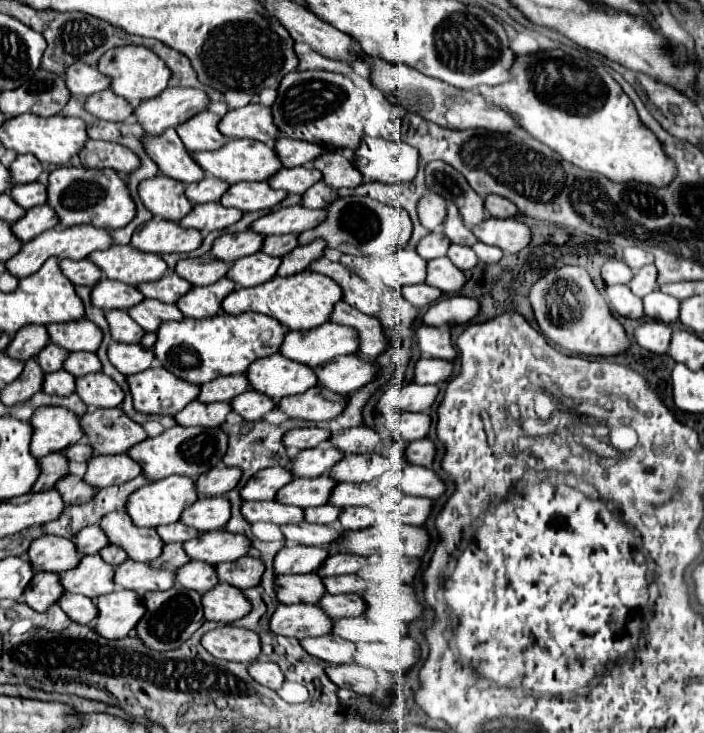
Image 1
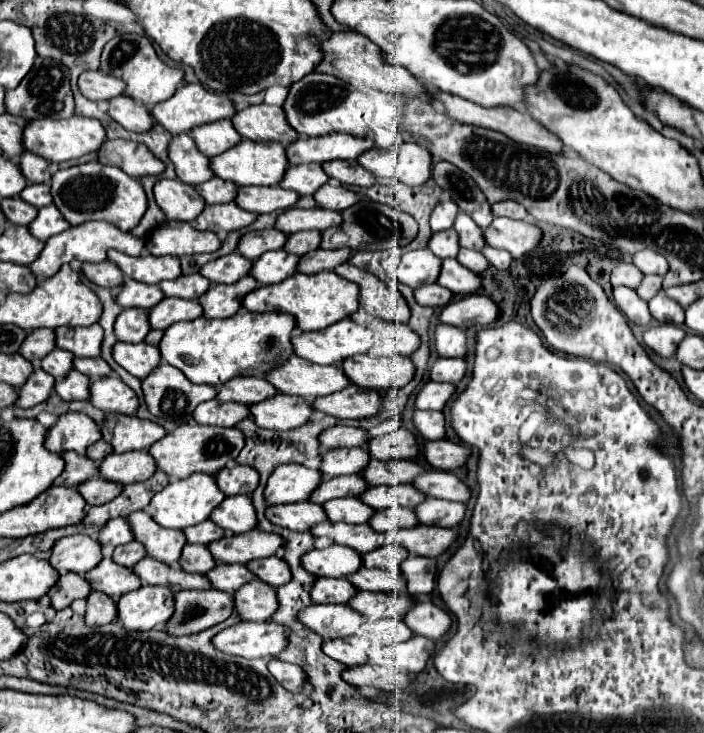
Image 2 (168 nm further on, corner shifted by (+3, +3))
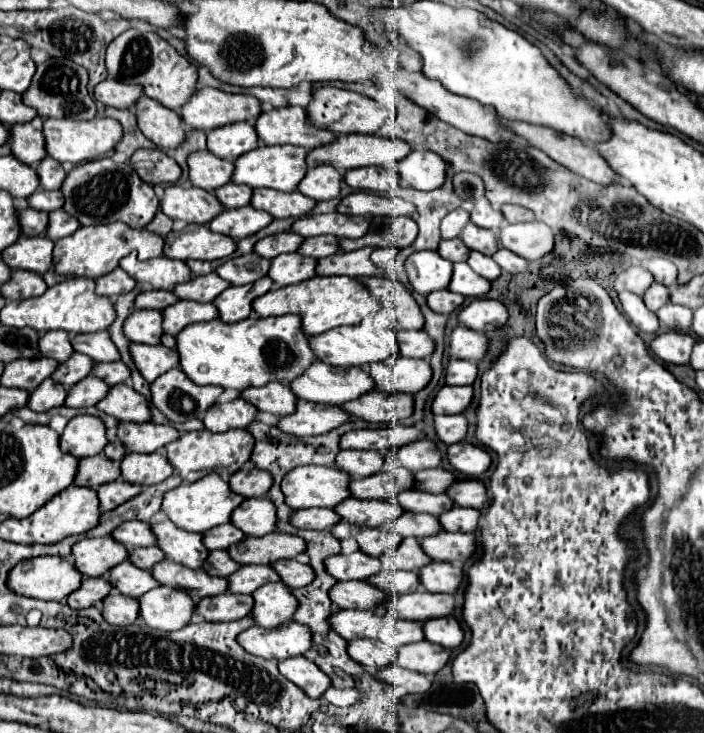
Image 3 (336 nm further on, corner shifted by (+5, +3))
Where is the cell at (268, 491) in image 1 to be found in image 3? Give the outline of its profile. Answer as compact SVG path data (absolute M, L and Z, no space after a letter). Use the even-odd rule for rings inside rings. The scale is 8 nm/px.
M297 466L281 482L285 504L291 510L299 508L331 508L349 498L345 490L349 476L337 468L325 466Z

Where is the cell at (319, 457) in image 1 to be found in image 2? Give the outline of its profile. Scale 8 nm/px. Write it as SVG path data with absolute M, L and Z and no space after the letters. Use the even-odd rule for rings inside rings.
M335 448L325 452L321 462L321 472L323 478L335 478L343 474L361 474L361 470L367 468L367 462L371 456L367 454L365 448Z

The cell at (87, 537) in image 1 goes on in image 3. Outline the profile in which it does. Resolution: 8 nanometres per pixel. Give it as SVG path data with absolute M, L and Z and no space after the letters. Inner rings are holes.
M123 522L117 526L111 534L117 542L121 542L125 548L137 548L137 546L153 546L155 536L147 522Z

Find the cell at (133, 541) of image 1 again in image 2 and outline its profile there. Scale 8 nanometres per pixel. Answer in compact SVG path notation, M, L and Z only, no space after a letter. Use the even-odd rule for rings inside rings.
M133 512L127 518L133 526L135 540L147 548L147 554L165 564L177 564L183 546L187 544L181 530L169 530L159 526L147 512Z

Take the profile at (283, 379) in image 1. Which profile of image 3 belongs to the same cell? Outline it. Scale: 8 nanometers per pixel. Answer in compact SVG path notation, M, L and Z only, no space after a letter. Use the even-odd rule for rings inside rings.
M315 360L305 374L289 382L297 398L319 404L343 404L373 388L371 376L365 368L335 368Z

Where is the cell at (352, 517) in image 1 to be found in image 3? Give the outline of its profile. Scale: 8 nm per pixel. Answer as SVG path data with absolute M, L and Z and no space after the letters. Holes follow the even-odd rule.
M403 512L399 518L393 520L393 530L397 534L425 538L429 534L441 532L441 524L431 514L415 514L415 512Z

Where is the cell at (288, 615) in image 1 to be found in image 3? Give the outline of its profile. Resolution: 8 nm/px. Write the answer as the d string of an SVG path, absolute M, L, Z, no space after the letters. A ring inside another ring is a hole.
M337 610L329 616L329 626L345 640L373 638L381 628L381 614L371 610Z

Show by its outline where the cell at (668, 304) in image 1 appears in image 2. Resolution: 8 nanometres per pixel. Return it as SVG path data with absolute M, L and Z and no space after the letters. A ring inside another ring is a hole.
M663 292L657 294L657 296L649 302L649 310L651 310L653 318L655 318L659 324L665 324L665 322L677 324L677 326L683 324L683 308L681 308L675 300L667 298Z

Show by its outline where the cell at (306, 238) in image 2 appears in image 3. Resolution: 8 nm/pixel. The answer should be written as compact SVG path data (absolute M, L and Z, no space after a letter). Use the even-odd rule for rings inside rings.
M321 234L321 236L305 238L297 252L303 254L303 256L311 256L311 258L319 260L319 258L325 258L325 256L335 254L337 250L339 250L339 246L337 246L337 238L331 236L331 234L325 234L325 236Z

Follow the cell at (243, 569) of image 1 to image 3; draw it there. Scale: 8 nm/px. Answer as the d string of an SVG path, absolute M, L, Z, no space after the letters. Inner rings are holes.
M279 560L269 564L281 578L281 582L289 588L307 586L313 580L313 570L307 564L299 564L295 560Z

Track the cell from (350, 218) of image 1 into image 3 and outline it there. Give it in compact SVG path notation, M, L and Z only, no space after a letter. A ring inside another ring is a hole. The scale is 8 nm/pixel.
M369 216L369 230L361 238L341 238L339 248L343 252L359 250L365 246L373 248L405 248L417 238L417 224L413 218L391 218L391 216Z

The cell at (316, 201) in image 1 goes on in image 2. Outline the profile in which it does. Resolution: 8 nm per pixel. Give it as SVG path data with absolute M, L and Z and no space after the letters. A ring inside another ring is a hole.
M325 184L323 188L319 188L319 192L315 194L315 200L321 208L331 208L335 212L343 212L347 210L347 206L359 204L363 200L361 194L345 188L345 186L331 186Z

